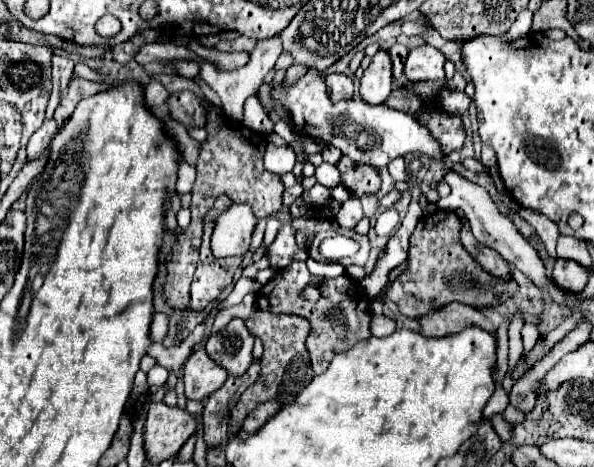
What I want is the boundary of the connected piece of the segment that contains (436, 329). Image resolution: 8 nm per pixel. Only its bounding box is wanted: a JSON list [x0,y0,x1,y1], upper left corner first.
[420,304,496,338]

